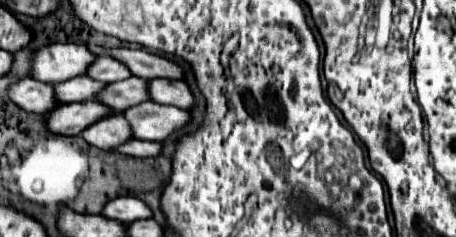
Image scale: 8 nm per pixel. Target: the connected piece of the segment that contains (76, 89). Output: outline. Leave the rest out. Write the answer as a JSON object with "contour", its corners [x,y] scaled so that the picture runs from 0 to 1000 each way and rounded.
{"contour":[[[160,325],[156,342],[134,342],[129,359],[116,359],[116,392],[121,392],[121,426],[125,435],[191,426],[217,376],[226,376],[226,350],[200,342],[195,325]]]}

